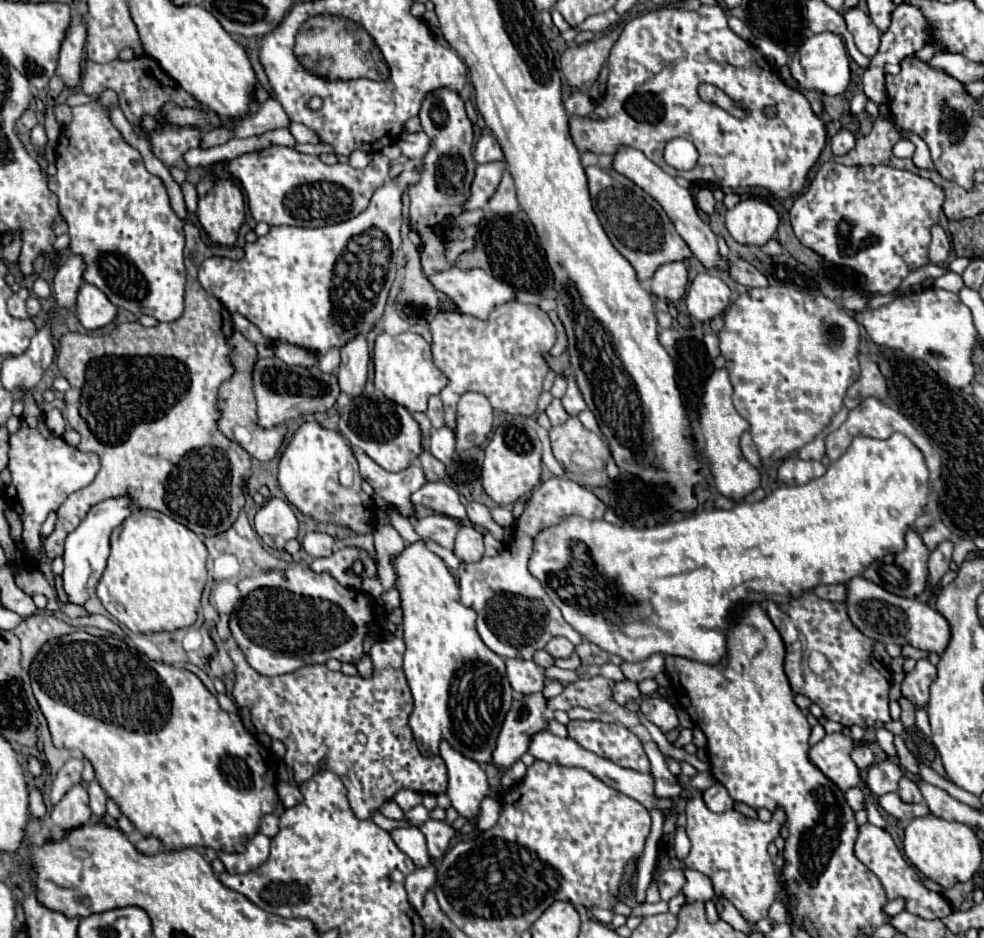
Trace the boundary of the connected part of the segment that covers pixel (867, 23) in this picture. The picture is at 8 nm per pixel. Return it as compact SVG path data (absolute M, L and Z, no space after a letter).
M854 7L844 15L844 21L848 25L848 31L854 35L854 43L860 53L866 57L874 57L880 47L880 31L872 23L872 19L858 7Z

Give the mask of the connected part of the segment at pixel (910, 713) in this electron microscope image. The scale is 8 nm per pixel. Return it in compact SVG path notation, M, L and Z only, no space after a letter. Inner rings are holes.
M902 697L898 703L900 703L900 707L902 707L902 723L904 723L904 727L914 731L914 709L912 709L910 701Z

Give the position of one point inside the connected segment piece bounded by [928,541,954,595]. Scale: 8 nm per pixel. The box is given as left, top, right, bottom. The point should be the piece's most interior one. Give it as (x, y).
(939, 560)

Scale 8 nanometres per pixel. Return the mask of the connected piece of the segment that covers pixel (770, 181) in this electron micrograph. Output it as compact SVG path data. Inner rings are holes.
M716 3L716 5L702 5L698 11L686 11L686 9L656 9L656 11L650 11L646 15L640 15L632 21L626 23L626 27L622 29L620 37L616 39L612 51L610 51L610 57L607 59L607 65L609 69L608 87L606 87L606 95L594 105L594 113L598 115L598 119L588 119L588 117L568 117L568 133L572 137L572 143L576 145L578 153L584 153L584 151L590 151L590 153L598 153L598 155L614 155L616 149L620 147L632 147L632 149L640 149L652 163L660 165L668 175L672 177L684 177L688 181L710 181L710 183L718 183L720 187L752 187L752 185L758 185L758 187L766 187L770 189L772 197L796 197L800 195L800 191L804 189L806 185L806 177L808 177L808 171L814 167L814 163L818 161L824 145L826 145L826 123L810 109L810 103L804 99L802 93L790 89L788 85L784 85L780 81L780 77L776 75L776 71L768 65L768 61L756 51L756 47L744 39L740 39L730 27L728 27L728 19L726 19L726 13L724 9ZM700 83L712 83L716 85L718 89L722 89L734 103L736 107L744 109L746 111L746 117L744 119L738 119L738 117L732 117L728 111L720 109L718 105L714 103L706 103L698 97L698 85ZM766 109L772 109L774 115L768 117L766 115ZM676 137L682 137L682 139L688 139L690 143L694 143L694 147L698 149L698 163L692 171L678 171L674 167L670 167L668 163L664 163L664 145L670 141L670 139L676 139Z

